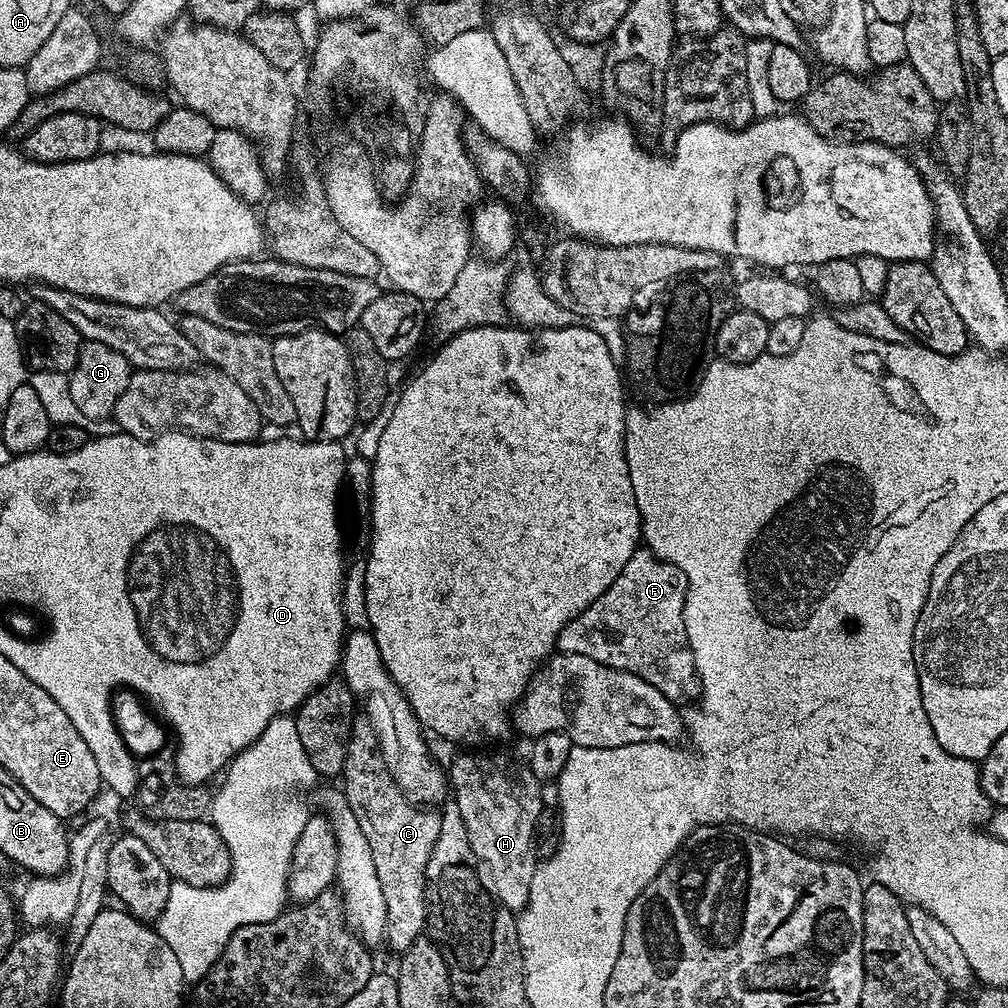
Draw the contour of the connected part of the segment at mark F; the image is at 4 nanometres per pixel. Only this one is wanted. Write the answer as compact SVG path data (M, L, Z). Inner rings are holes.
M638 550L630 558L630 562L626 562L622 574L614 578L614 582L605 592L560 631L556 648L560 652L582 654L586 658L594 658L594 662L602 662L602 666L634 674L650 682L650 686L662 690L662 694L666 694L670 701L695 701L700 694L700 680L696 677L694 654L686 638L685 585L686 578L676 576L676 572L672 572L672 568L666 568L664 561L658 559L653 552Z

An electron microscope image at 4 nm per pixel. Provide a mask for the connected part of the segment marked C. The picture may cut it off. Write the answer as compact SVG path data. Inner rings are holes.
M364 714L352 721L343 780L344 797L358 818L358 826L362 826L362 834L366 834L366 842L370 842L374 870L378 870L378 882L382 882L382 898L386 898L386 944L396 954L403 954L426 932L426 862L430 862L434 842L438 842L440 812L431 812L431 807L413 802L396 784L383 760L374 726Z

